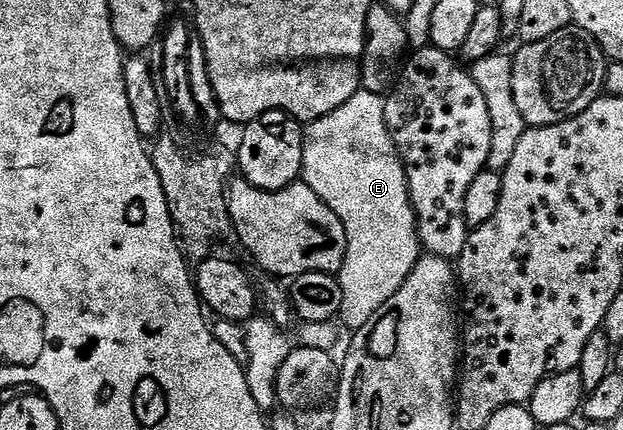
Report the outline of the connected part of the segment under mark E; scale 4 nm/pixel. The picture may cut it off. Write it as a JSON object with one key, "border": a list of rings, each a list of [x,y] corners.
{"border":[[[358,89],[343,107],[308,122],[303,132],[303,183],[339,215],[347,235],[347,251],[339,274],[343,287],[339,321],[349,331],[356,331],[403,287],[423,255],[405,165],[387,131],[385,97],[379,93]]]}

